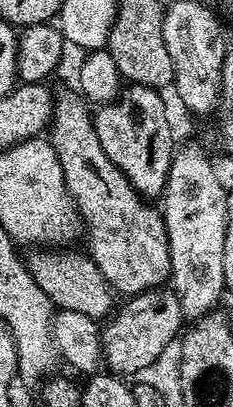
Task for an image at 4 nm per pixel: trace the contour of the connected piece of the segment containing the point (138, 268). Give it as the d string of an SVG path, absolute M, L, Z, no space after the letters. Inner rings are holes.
M81 93L58 94L48 140L60 156L70 198L84 227L88 256L122 296L157 290L171 277L169 238L163 211L143 198L100 148L91 107Z

